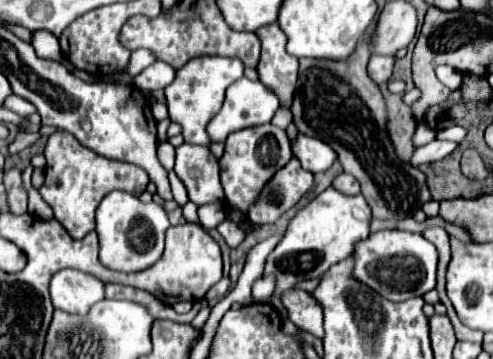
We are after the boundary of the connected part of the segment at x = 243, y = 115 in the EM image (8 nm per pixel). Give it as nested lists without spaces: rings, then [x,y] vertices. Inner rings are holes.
[[[246,76],[240,78],[238,82],[234,82],[228,90],[226,90],[226,100],[222,110],[212,118],[212,122],[208,124],[208,134],[212,138],[212,142],[224,142],[226,136],[230,132],[236,132],[240,128],[248,128],[248,126],[256,126],[256,124],[266,124],[272,120],[274,112],[278,110],[278,102],[276,102],[276,94],[266,88],[262,82],[254,82],[248,80]]]

